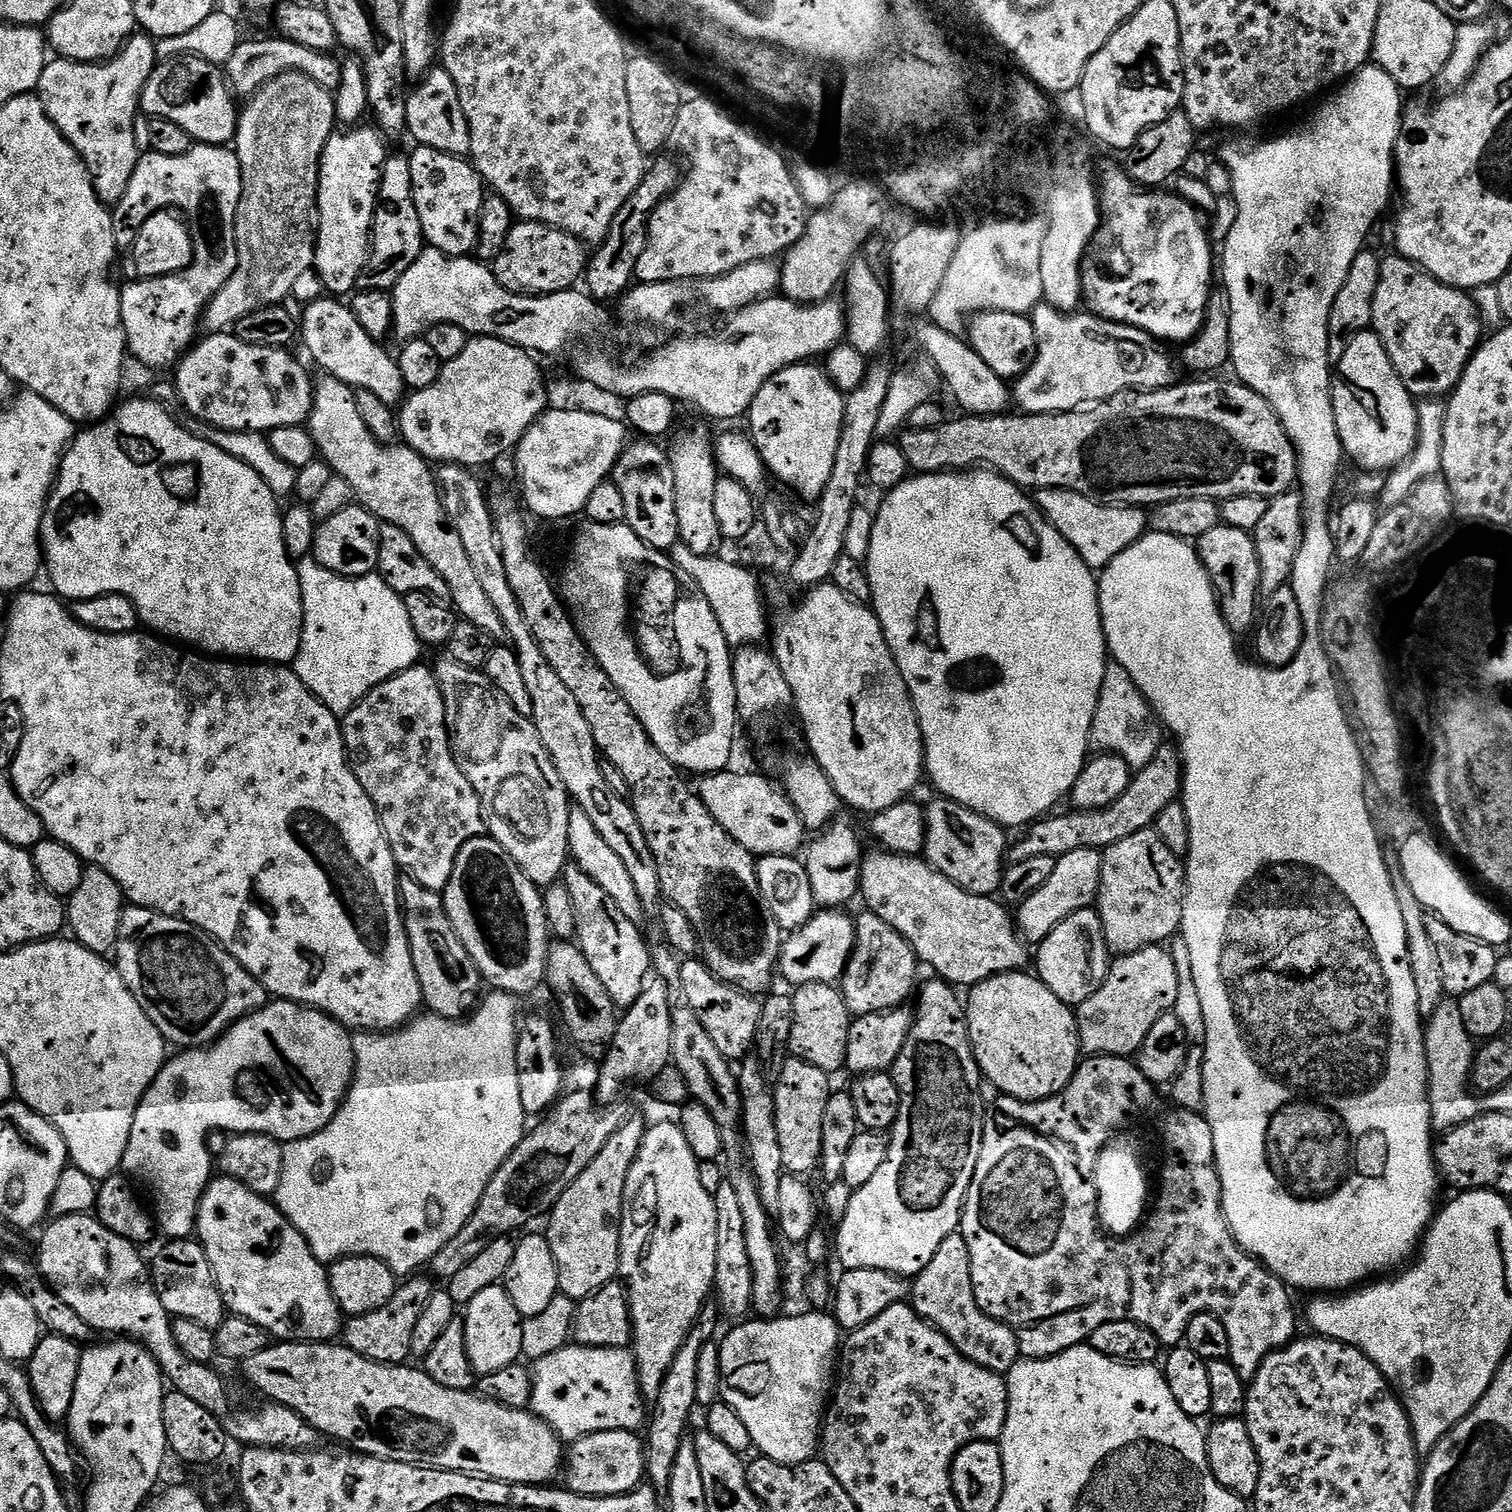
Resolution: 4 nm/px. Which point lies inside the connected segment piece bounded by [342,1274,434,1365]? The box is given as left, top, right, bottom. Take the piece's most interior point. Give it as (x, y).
(384, 1336)

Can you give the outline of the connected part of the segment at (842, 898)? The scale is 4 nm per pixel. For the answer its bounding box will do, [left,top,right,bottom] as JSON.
[802,814,866,909]

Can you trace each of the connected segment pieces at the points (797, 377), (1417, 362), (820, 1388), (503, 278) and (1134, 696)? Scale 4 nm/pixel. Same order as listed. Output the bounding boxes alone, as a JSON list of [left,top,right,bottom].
[[747,362,845,501],[1371,255,1482,398],[718,1310,842,1464],[494,220,590,296],[1091,663,1162,770]]

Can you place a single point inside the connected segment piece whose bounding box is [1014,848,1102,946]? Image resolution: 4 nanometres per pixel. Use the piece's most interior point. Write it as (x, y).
(1075, 884)

